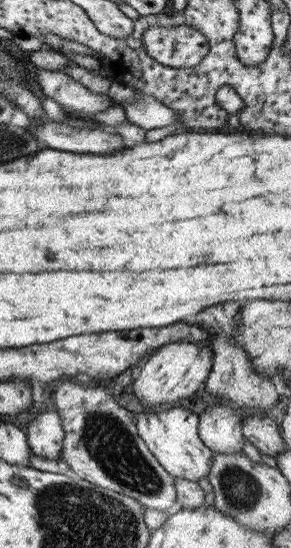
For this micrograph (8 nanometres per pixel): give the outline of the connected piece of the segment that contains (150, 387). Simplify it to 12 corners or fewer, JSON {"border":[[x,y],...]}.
{"border":[[170,342],[140,364],[144,408],[188,398],[205,382],[210,348]]}

